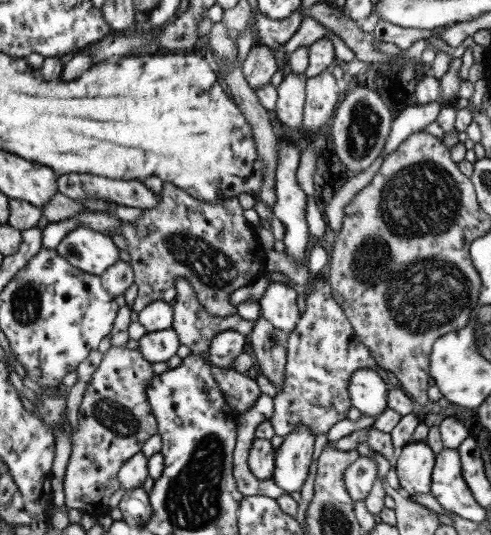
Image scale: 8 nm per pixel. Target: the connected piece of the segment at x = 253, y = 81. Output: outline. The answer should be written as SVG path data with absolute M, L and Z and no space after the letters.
M253 46L242 61L242 74L251 89L262 88L270 83L270 77L277 70L273 51L267 46Z

